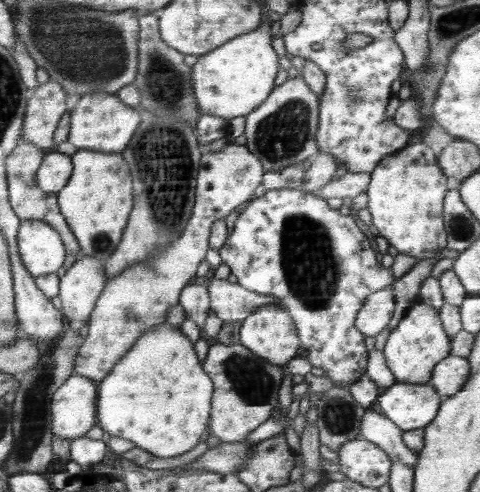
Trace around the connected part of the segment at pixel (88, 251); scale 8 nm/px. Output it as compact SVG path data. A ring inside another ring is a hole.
M77 151L73 159L75 175L58 194L58 203L82 245L83 255L97 257L106 263L124 240L133 213L135 193L131 167L123 153Z

